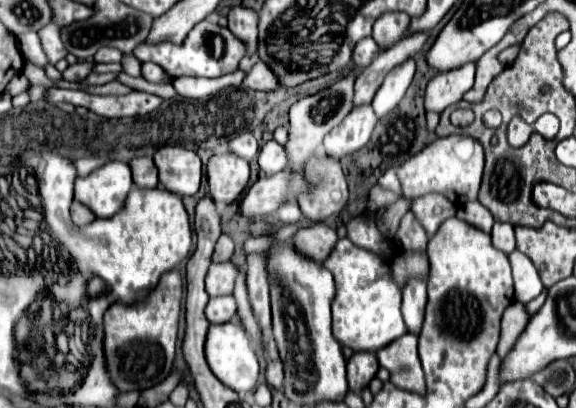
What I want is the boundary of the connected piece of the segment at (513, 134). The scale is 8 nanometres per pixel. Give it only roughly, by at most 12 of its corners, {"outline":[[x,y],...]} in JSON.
{"outline":[[518,115],[508,123],[508,143],[522,147],[534,127]]}

